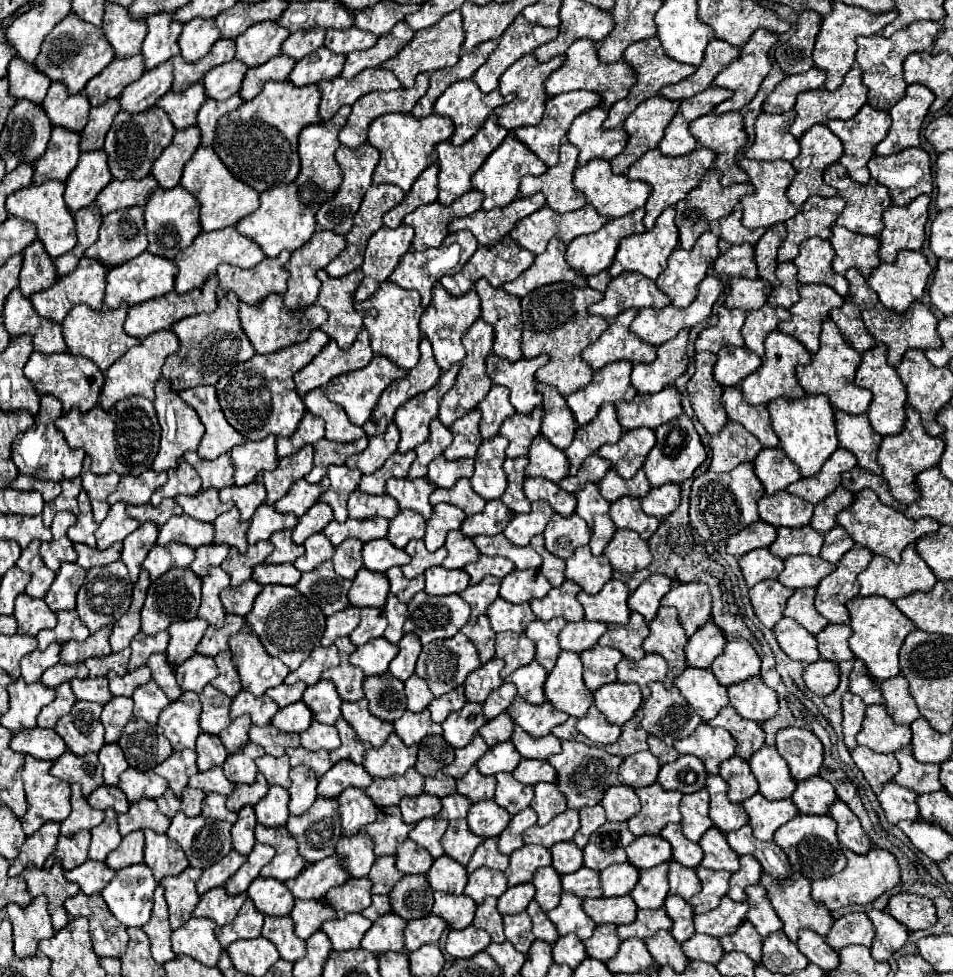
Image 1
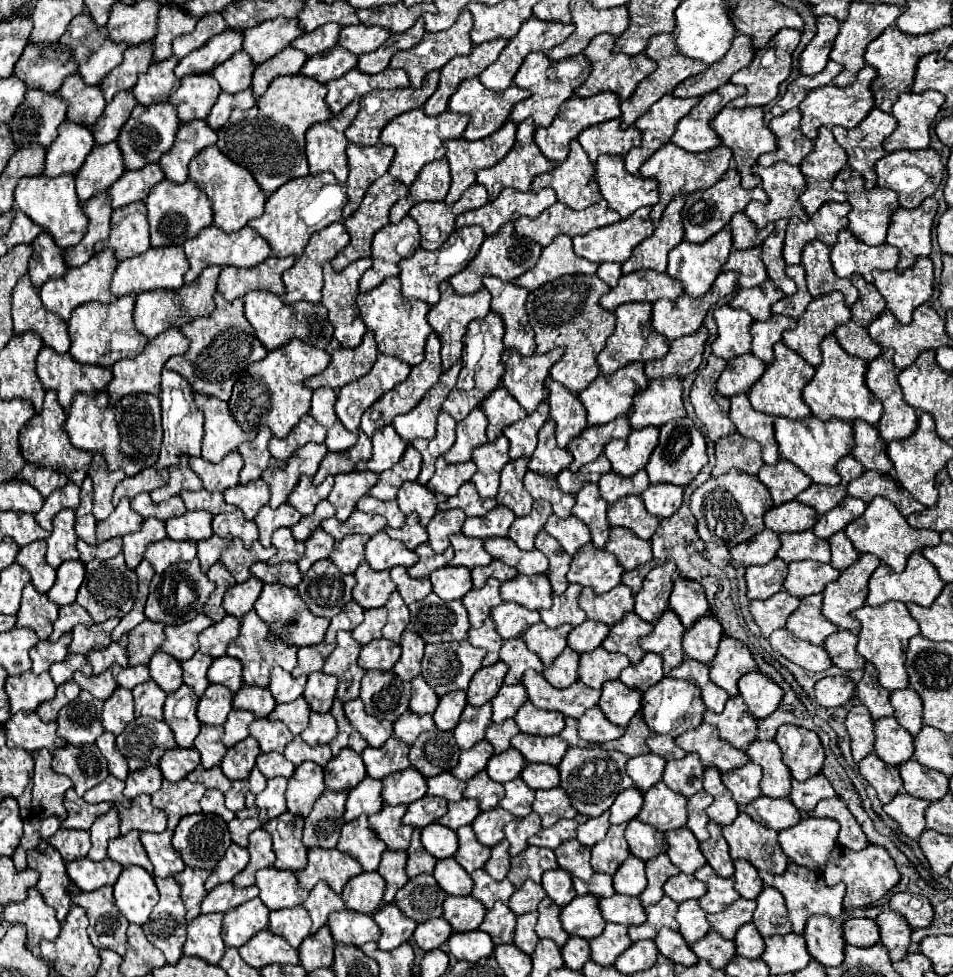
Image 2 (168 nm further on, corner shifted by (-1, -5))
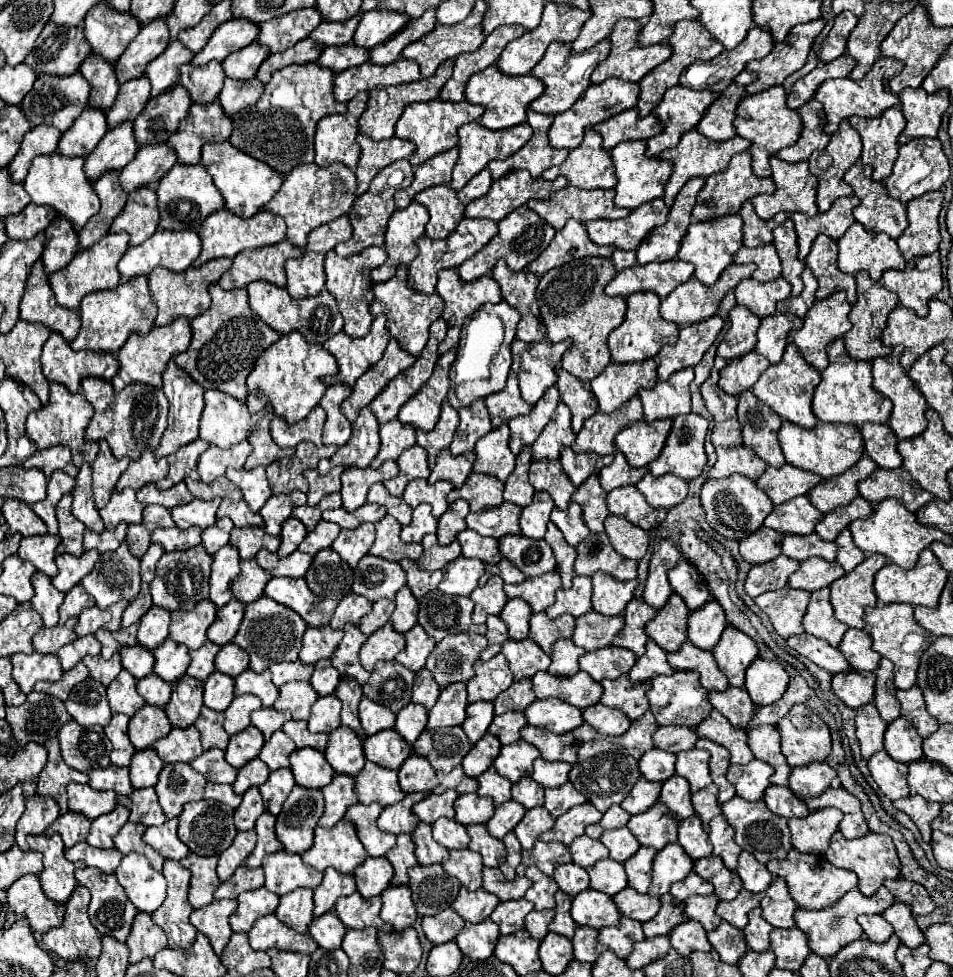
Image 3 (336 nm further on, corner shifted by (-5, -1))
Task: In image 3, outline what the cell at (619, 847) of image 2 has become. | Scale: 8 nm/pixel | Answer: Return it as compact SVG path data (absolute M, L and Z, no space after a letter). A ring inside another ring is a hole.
M620 828L620 830L610 830L606 834L602 834L602 844L610 850L610 858L614 858L616 862L626 862L630 856L634 856L640 848L638 840L632 836L632 832L628 828Z

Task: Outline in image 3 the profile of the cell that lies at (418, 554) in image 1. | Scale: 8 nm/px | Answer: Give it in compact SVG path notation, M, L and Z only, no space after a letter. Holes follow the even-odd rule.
M426 534L422 540L424 552L418 558L418 566L424 570L442 570L450 560L456 560L460 556L460 544L454 540L454 544L440 546L436 540L436 534Z

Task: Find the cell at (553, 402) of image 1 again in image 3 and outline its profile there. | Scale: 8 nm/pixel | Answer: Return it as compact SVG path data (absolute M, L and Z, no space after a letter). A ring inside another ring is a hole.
M558 366L558 382L556 386L560 388L560 398L562 402L570 408L572 412L572 430L574 434L582 428L584 420L590 418L592 414L598 412L598 400L590 388L586 388L582 382L576 380L570 372Z

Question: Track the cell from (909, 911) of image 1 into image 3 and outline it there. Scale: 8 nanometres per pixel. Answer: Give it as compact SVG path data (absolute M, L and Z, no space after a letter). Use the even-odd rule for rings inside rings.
M894 878L894 880L886 880L884 884L898 902L904 902L912 908L914 916L924 916L930 914L934 910L934 902L930 898L930 894L926 892L924 886L904 880L904 878Z

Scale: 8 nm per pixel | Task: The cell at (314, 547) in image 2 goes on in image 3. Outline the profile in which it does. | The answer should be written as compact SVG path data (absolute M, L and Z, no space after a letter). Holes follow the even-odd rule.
M322 520L312 532L306 534L306 538L302 540L302 544L300 544L298 548L300 548L302 552L314 556L316 552L320 552L320 550L324 550L324 548L330 548L332 542L336 540L338 532L340 532L340 526L338 526L338 524L334 524L334 522L324 522L324 520Z

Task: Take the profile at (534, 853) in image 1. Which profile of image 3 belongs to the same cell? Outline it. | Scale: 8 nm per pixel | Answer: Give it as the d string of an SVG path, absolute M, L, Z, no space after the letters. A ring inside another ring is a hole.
M538 840L532 850L522 852L522 862L516 868L518 874L524 874L528 866L538 866L546 876L552 876L554 868L560 864L572 862L572 856L568 852L568 846L558 844L558 842L542 842Z

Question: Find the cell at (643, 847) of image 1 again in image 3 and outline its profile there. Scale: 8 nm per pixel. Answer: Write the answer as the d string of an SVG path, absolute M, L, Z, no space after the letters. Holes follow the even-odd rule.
M654 804L650 810L632 816L628 830L642 846L654 846L656 850L662 850L666 844L676 842L678 836L678 820L668 812L670 810L664 804Z

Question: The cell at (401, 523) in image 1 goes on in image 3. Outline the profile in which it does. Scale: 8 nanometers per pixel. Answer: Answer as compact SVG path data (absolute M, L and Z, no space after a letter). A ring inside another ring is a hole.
M420 504L418 508L414 508L412 522L402 528L400 538L404 542L422 542L422 538L426 534L436 532L436 524L438 524L438 520L432 516L430 504Z

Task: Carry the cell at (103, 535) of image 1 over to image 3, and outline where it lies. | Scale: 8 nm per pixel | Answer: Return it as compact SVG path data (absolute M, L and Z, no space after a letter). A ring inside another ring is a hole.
M126 488L122 492L112 492L110 502L100 510L100 516L106 524L106 530L114 530L120 522L128 524L138 524L142 522L142 510L146 504L136 500L136 492Z

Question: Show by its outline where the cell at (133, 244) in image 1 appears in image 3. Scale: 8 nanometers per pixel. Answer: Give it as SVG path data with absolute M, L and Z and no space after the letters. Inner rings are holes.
M146 186L128 194L128 204L122 210L122 216L114 218L110 232L128 232L130 246L138 246L158 230L158 222L158 198L156 192Z

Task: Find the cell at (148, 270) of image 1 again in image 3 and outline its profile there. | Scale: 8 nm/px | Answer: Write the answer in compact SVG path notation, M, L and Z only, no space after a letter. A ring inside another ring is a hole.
M158 230L142 246L130 246L120 260L118 270L124 280L128 280L132 276L140 276L140 274L150 274L156 266L164 266L168 270L182 272L182 270L190 268L190 264L200 256L200 250L202 250L202 244L200 244L200 236L196 230L182 230L182 232Z

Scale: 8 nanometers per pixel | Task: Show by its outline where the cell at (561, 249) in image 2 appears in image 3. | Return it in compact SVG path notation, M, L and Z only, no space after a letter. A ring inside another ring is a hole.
M568 220L562 230L556 232L550 246L526 266L528 272L534 272L542 276L546 270L552 270L556 266L562 266L570 260L584 258L584 256L604 256L610 258L614 248L602 248L586 236L586 228L580 220Z

